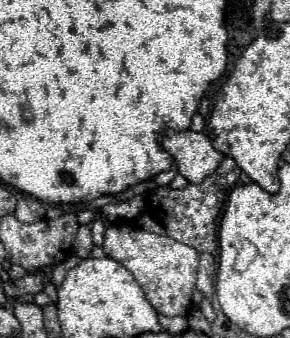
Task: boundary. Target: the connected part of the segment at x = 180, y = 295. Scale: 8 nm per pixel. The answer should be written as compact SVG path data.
M116 224L106 228L102 250L134 274L136 282L144 290L148 302L158 310L158 314L164 316L188 314L192 306L192 290L196 286L196 268L200 260L200 254L194 248L176 242L166 234L154 234L142 228Z

